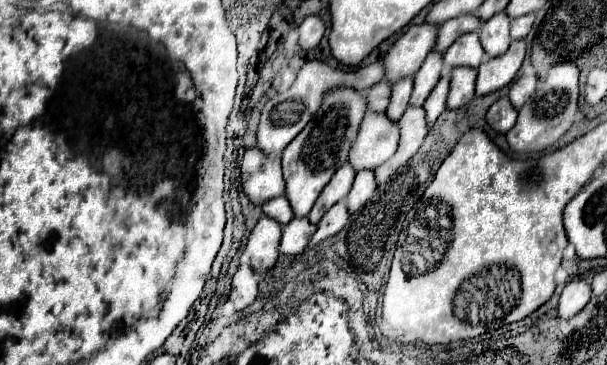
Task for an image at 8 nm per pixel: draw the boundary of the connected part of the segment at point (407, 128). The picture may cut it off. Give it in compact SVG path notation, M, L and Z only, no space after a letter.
M408 108L404 112L404 116L398 120L398 128L400 128L398 150L384 166L374 170L376 184L386 182L398 168L406 166L406 162L418 152L418 148L422 146L426 134L428 134L428 126L426 126L424 116L426 116L424 108Z

